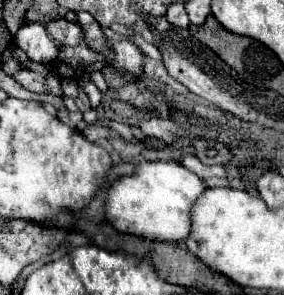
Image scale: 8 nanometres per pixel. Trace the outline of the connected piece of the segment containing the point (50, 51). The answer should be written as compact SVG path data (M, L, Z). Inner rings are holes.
M26 23L16 33L16 45L38 63L50 63L58 57L60 47L50 39L46 29L38 23Z

